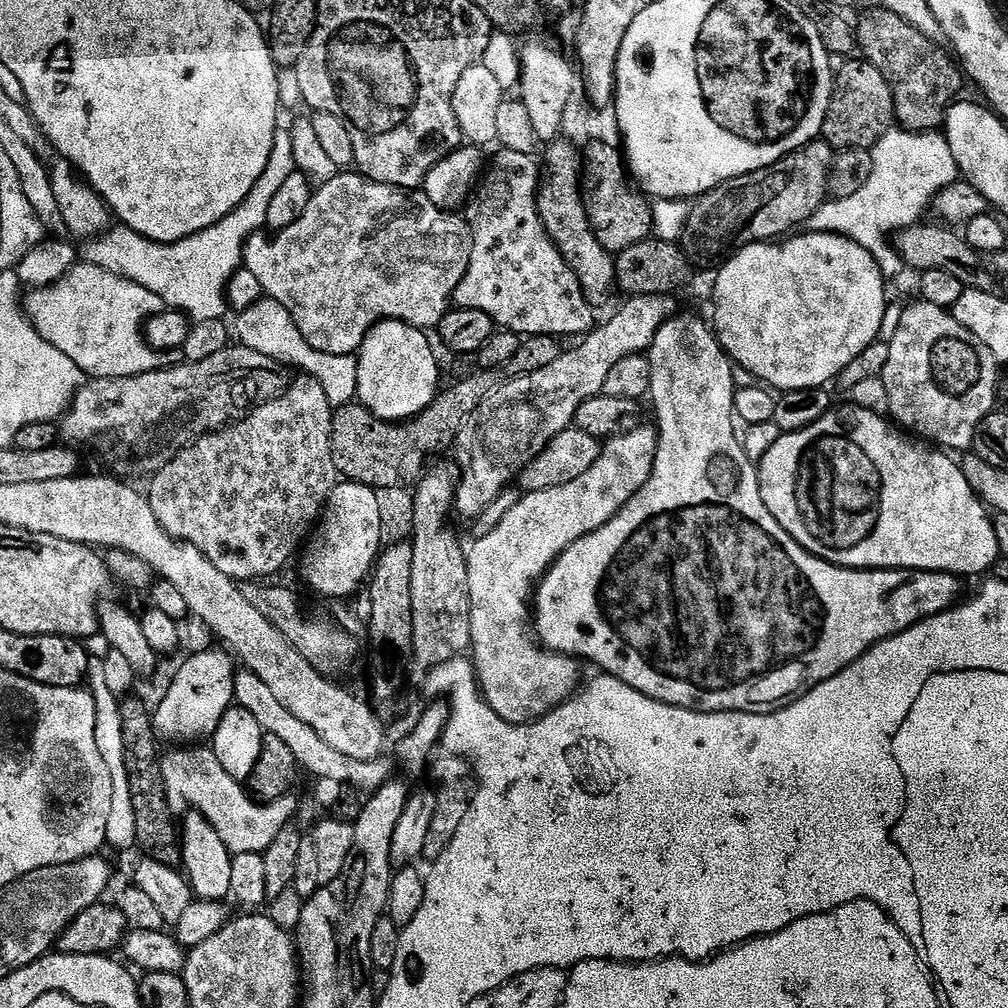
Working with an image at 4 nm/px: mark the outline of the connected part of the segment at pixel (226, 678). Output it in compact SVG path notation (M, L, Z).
M223 647L220 648L208 648L190 657L177 670L172 685L165 690L160 705L152 712L157 741L164 743L165 740L168 746L188 746L193 742L207 741L216 733L218 722L228 715L236 699L234 682L238 671L233 657Z

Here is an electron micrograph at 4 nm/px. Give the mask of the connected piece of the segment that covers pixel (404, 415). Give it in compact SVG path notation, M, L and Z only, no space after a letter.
M379 320L366 334L358 353L356 394L359 403L378 419L409 420L426 410L435 399L441 387L442 369L434 360L424 331L401 320Z

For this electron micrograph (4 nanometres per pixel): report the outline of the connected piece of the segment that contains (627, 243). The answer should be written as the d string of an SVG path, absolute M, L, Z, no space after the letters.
M594 141L583 149L582 191L590 226L598 242L602 242L608 252L618 254L622 250L630 250L630 246L638 246L638 242L653 235L649 197L630 179L625 157L619 147Z

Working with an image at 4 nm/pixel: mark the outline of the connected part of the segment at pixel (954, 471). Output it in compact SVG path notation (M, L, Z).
M845 403L845 408L833 407L818 422L806 426L800 432L785 432L777 435L777 440L768 448L768 453L758 460L760 474L760 489L762 498L774 514L774 518L797 542L808 552L829 560L831 564L839 564L841 568L855 568L857 570L887 570L898 568L913 572L950 572L953 576L967 578L967 576L983 577L1001 558L998 539L995 537L995 526L989 509L981 500L977 492L964 477L964 469L959 463L951 460L949 453L937 450L919 439L913 438L907 431L901 430L891 419L880 416L870 410L862 410L857 404Z

